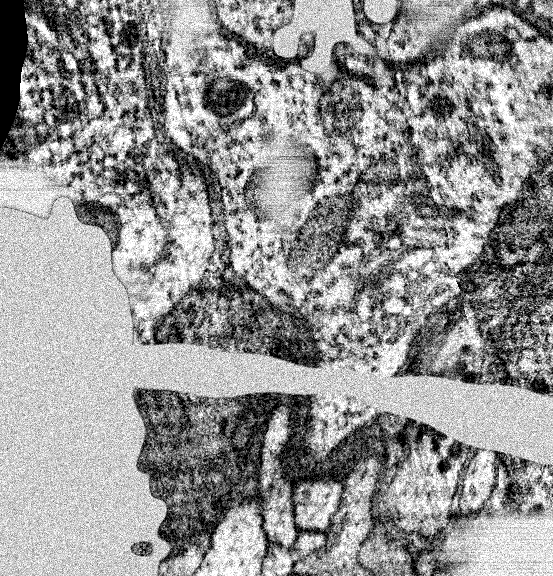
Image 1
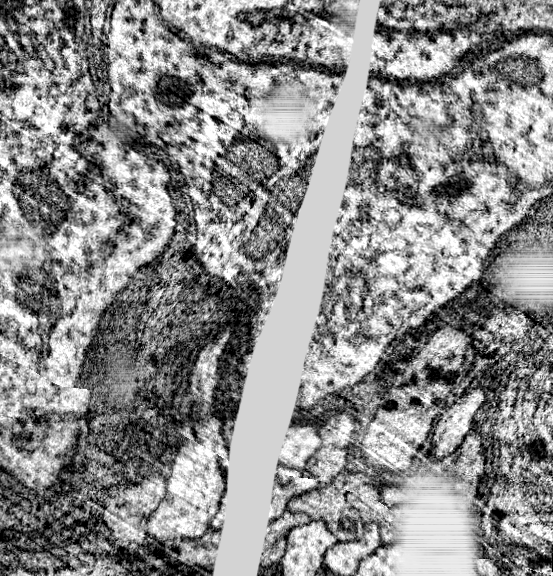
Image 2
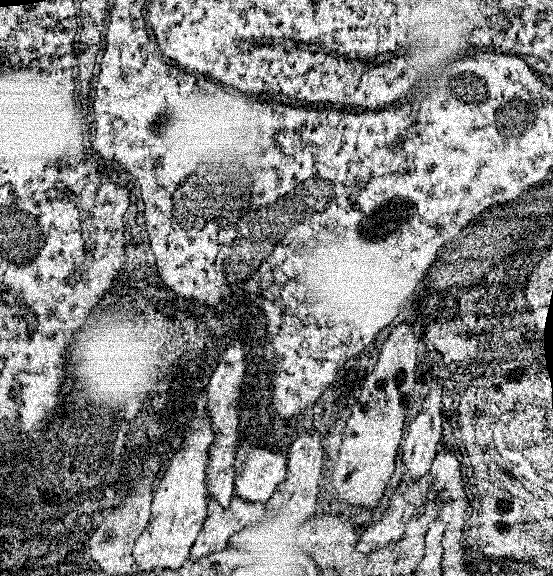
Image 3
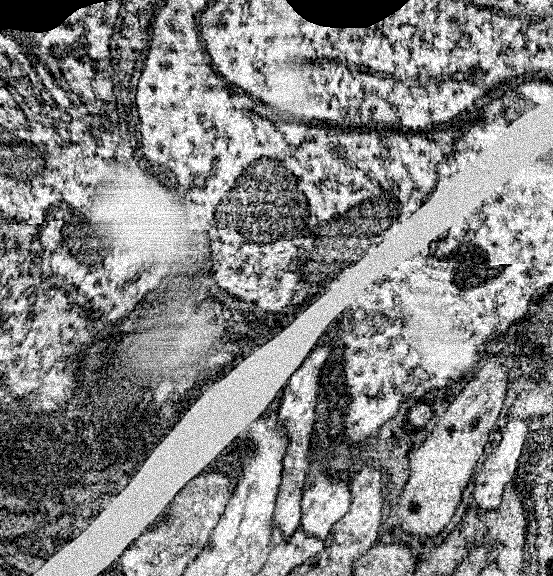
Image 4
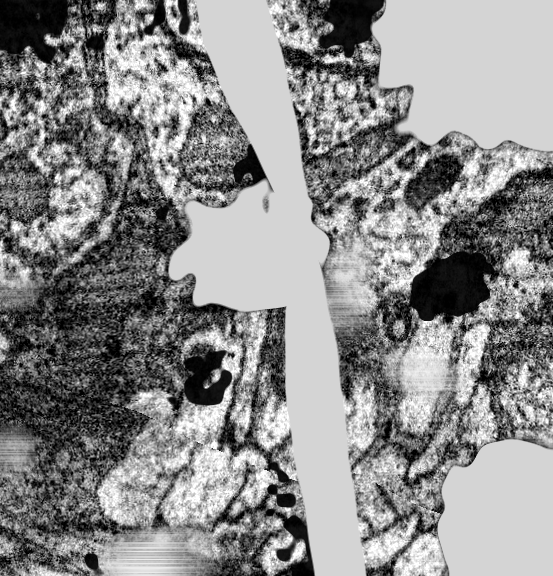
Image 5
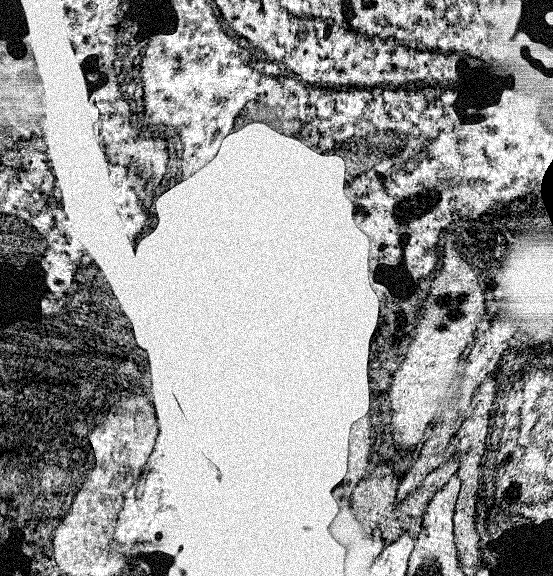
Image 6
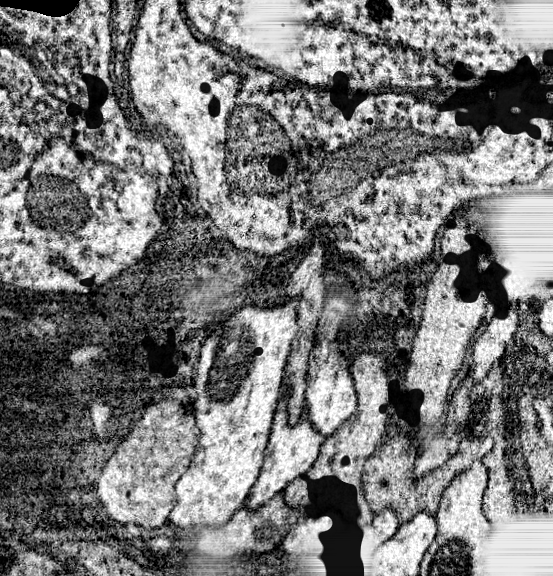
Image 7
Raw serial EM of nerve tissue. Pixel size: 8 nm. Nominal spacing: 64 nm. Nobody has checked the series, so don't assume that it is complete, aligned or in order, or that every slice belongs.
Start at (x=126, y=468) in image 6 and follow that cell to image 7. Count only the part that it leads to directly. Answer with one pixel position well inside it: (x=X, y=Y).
(x=136, y=487)

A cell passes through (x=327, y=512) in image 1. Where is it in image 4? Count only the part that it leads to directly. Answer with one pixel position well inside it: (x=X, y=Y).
(x=324, y=501)

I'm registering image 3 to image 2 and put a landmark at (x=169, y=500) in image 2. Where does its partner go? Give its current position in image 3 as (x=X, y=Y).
(x=150, y=534)

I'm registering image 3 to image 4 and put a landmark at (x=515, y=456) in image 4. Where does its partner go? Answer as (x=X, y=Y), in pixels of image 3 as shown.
(x=440, y=404)

